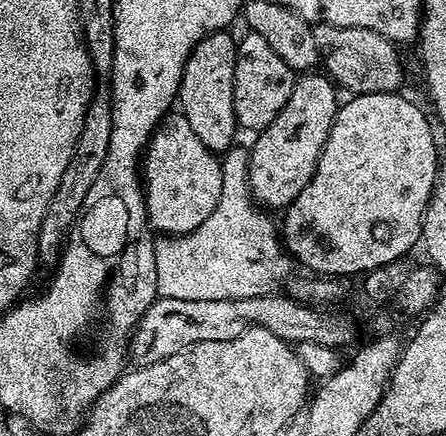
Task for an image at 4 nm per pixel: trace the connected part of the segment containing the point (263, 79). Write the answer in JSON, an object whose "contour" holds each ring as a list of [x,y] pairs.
{"contour":[[[247,31],[244,37],[238,38],[235,46],[235,66],[233,67],[233,111],[235,112],[235,123],[240,130],[252,129],[258,131],[269,127],[269,123],[273,123],[273,119],[277,119],[277,115],[281,115],[281,107],[285,107],[285,103],[289,103],[289,95],[293,95],[295,90],[296,70],[289,67],[289,63],[285,63],[285,59],[281,59],[281,55],[277,55],[277,51],[273,51],[273,47],[269,47],[269,42],[261,39],[261,35]]]}

